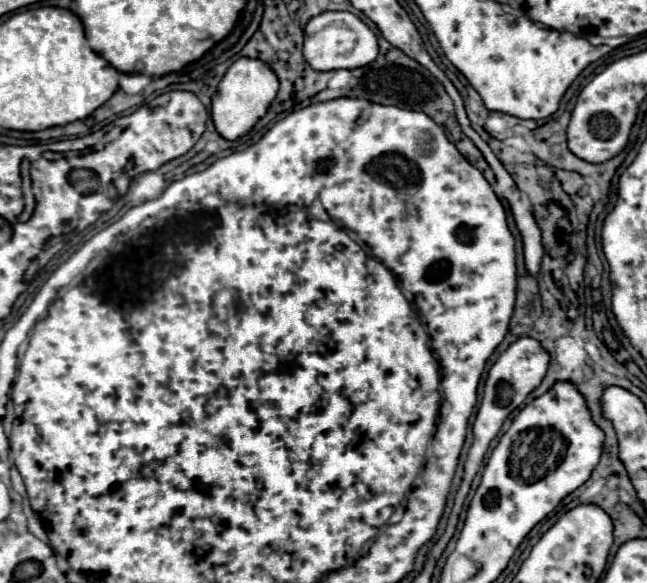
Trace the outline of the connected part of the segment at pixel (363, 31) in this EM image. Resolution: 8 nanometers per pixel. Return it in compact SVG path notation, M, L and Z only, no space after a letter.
M322 12L314 16L304 30L304 58L306 62L320 72L328 70L352 70L362 68L378 56L378 42L372 30L350 12Z

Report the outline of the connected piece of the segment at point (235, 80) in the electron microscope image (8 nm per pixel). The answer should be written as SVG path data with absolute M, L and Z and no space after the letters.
M252 58L236 60L224 74L222 82L218 84L216 94L212 96L210 114L218 134L226 140L238 140L240 136L244 136L266 114L270 102L276 98L276 92L278 92L278 78L262 60Z

